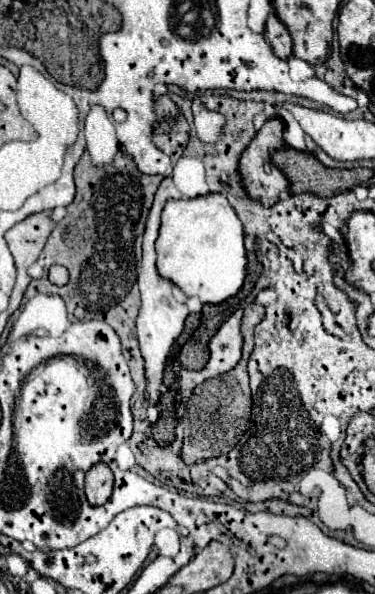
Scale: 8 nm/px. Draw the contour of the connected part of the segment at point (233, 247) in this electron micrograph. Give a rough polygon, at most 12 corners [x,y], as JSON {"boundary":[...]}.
{"boundary":[[222,193],[170,199],[158,273],[222,303],[246,277],[244,231]]}

